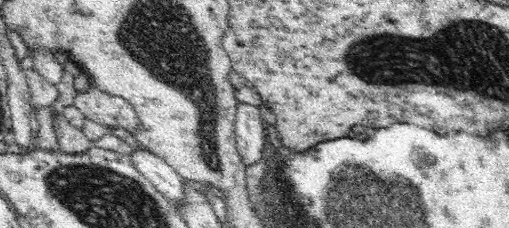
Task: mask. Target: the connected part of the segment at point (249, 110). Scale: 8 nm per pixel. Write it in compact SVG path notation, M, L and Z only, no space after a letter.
M239 103L234 116L236 145L243 164L247 167L261 159L266 144L268 124L260 115L260 108L251 104Z

